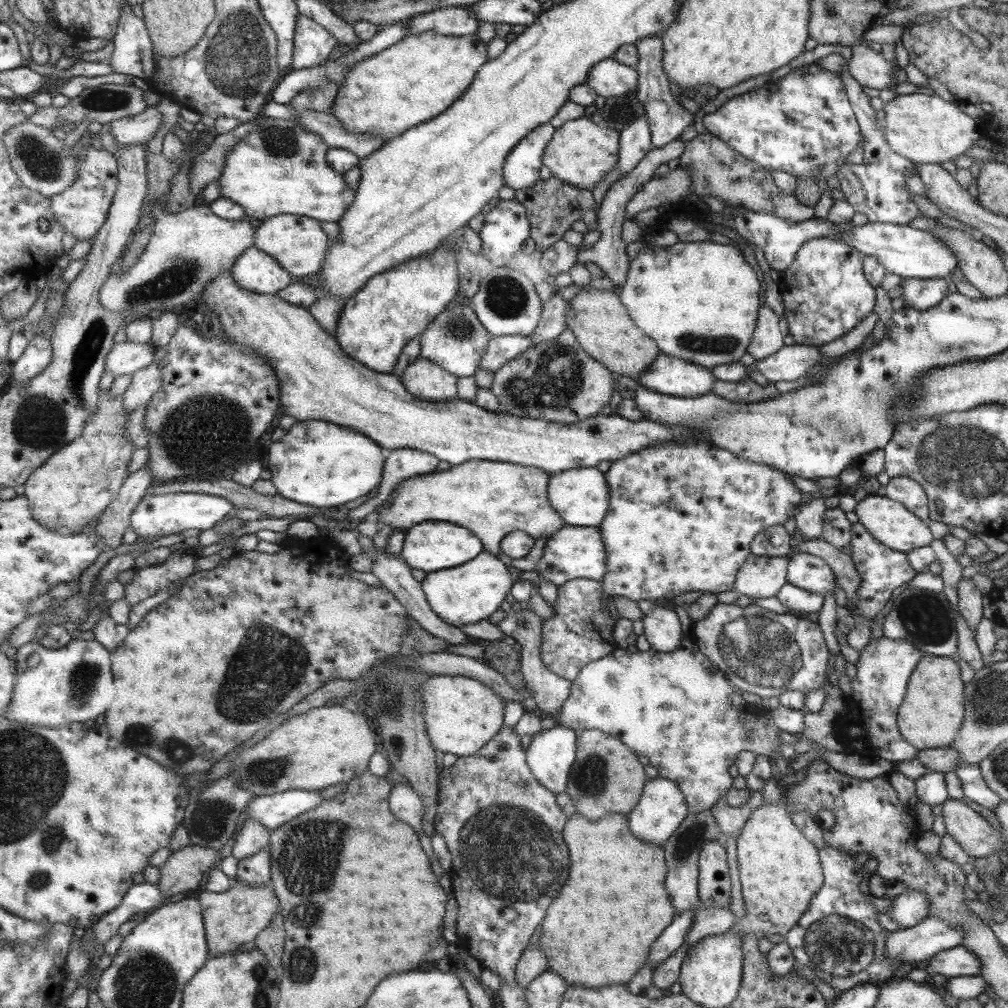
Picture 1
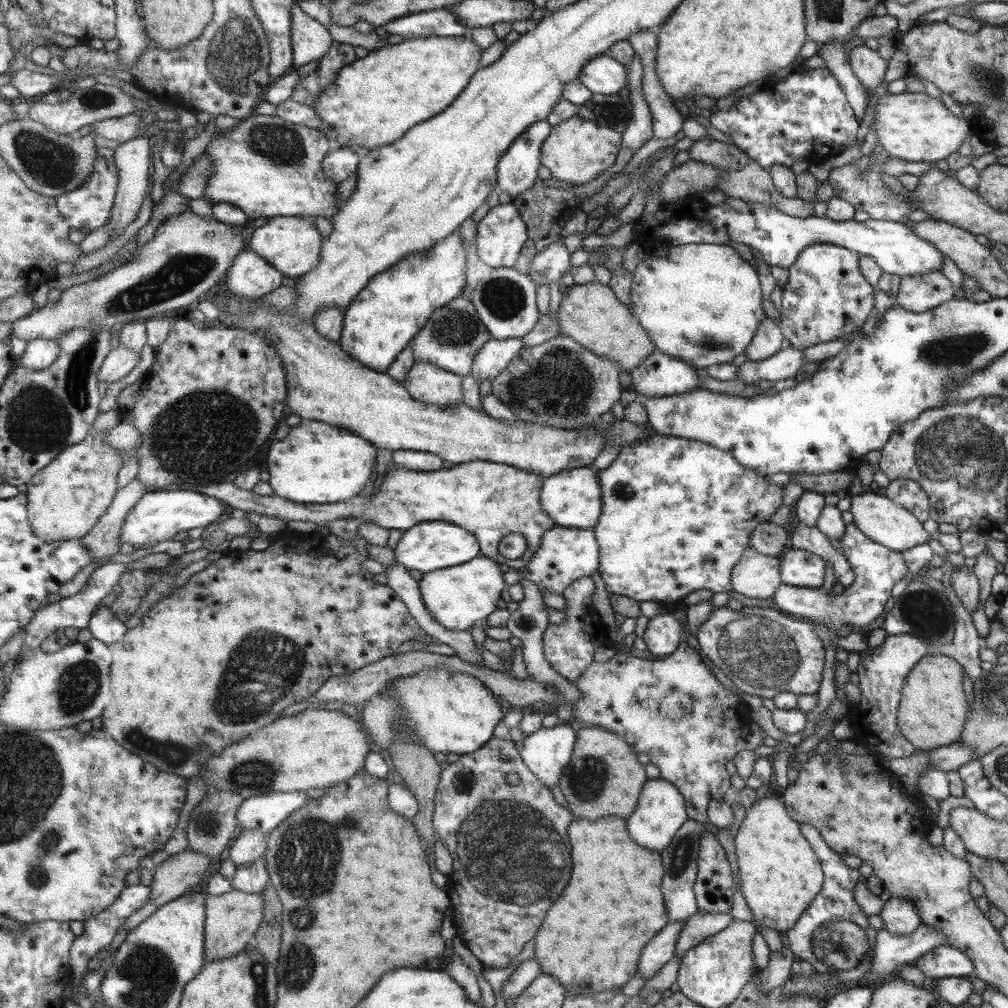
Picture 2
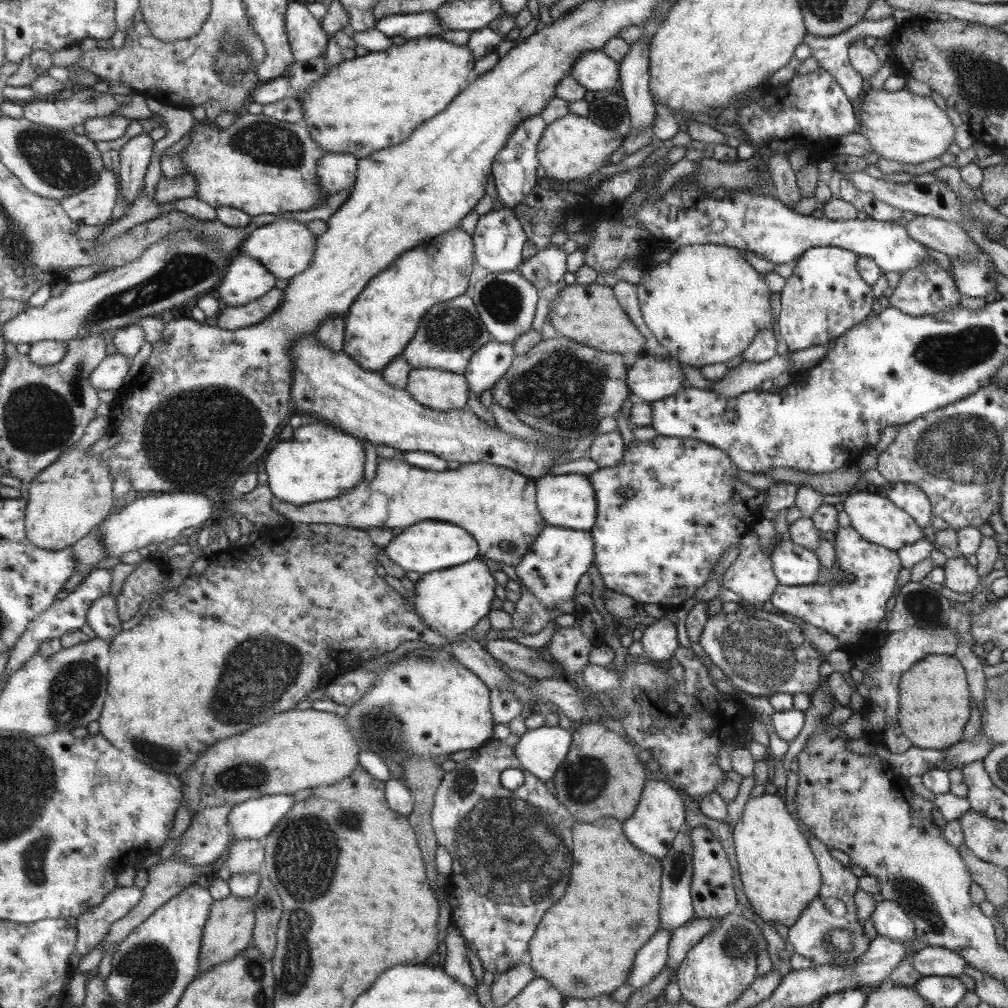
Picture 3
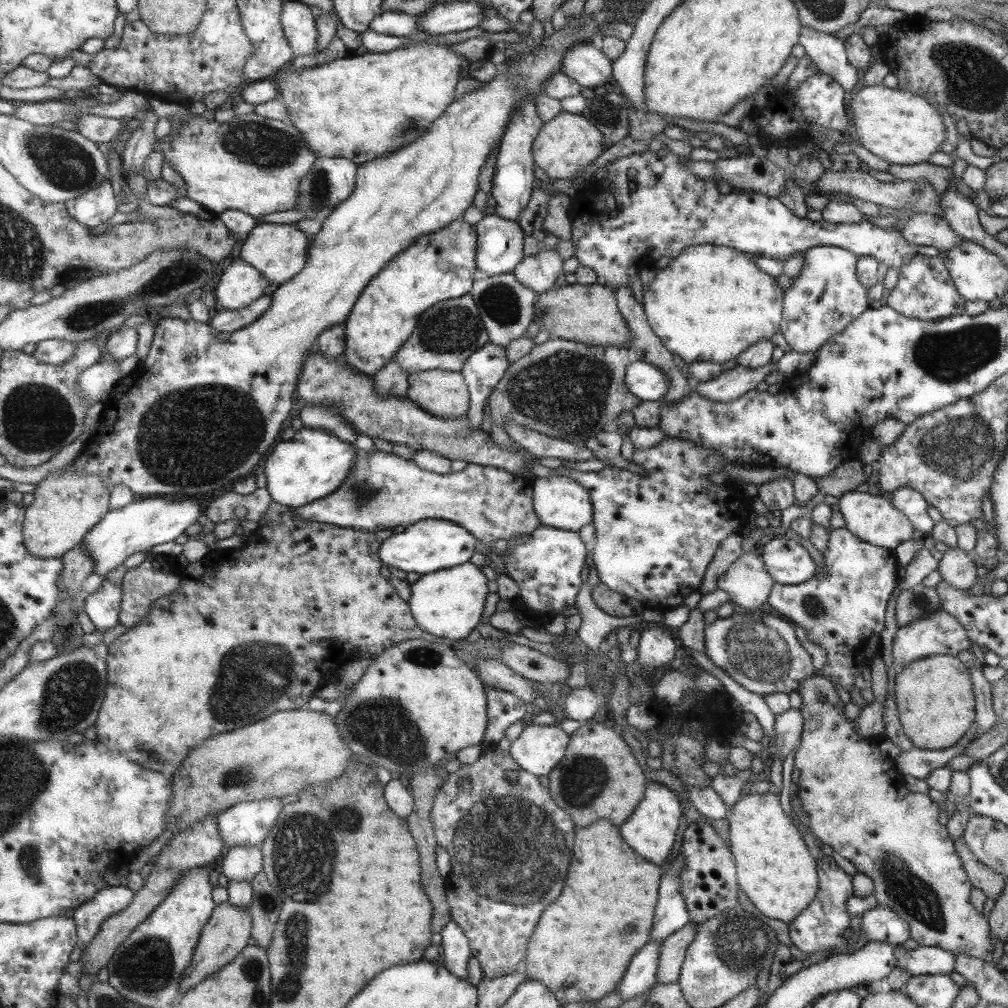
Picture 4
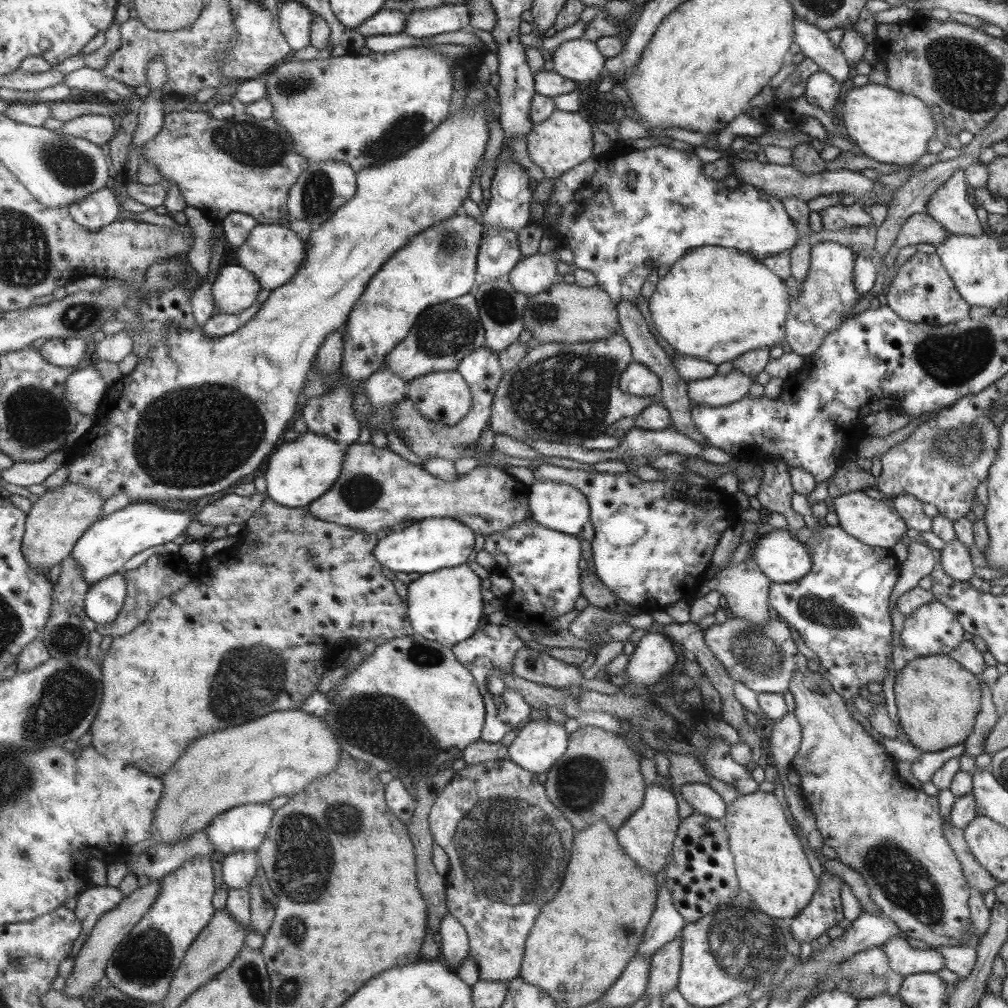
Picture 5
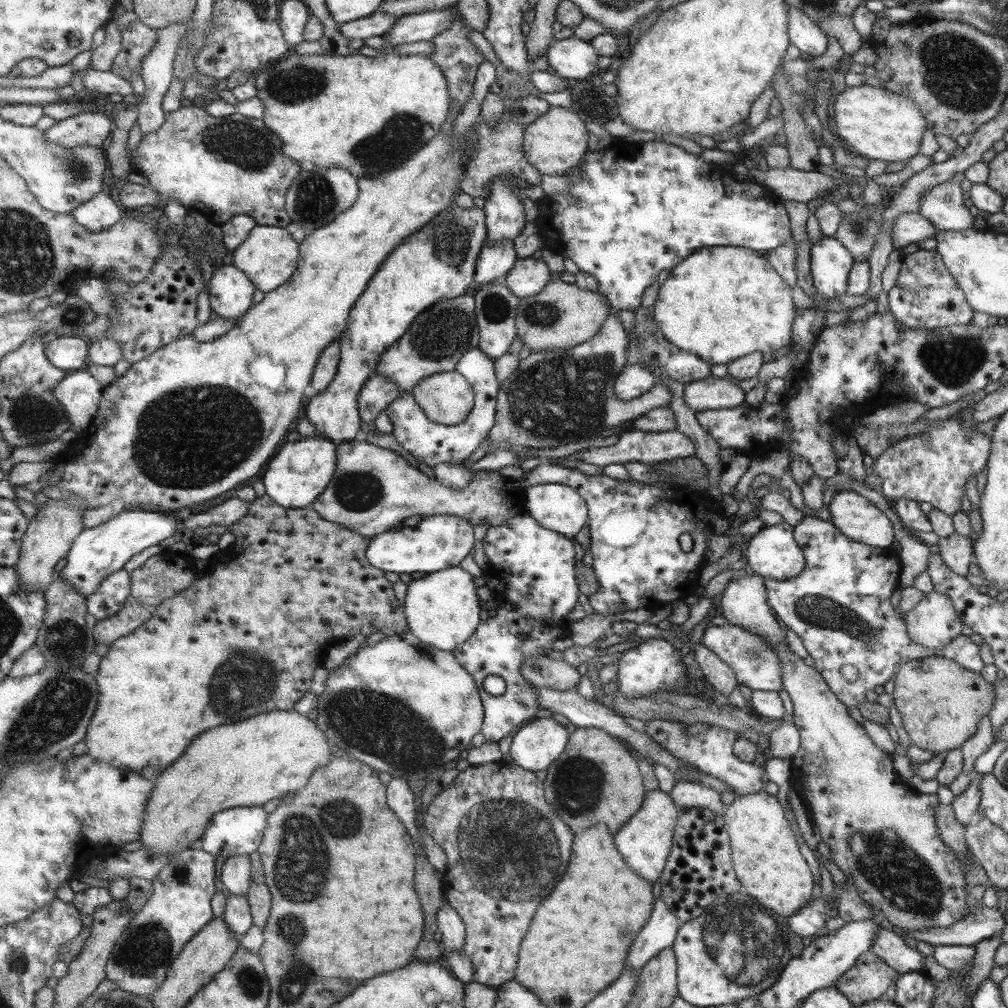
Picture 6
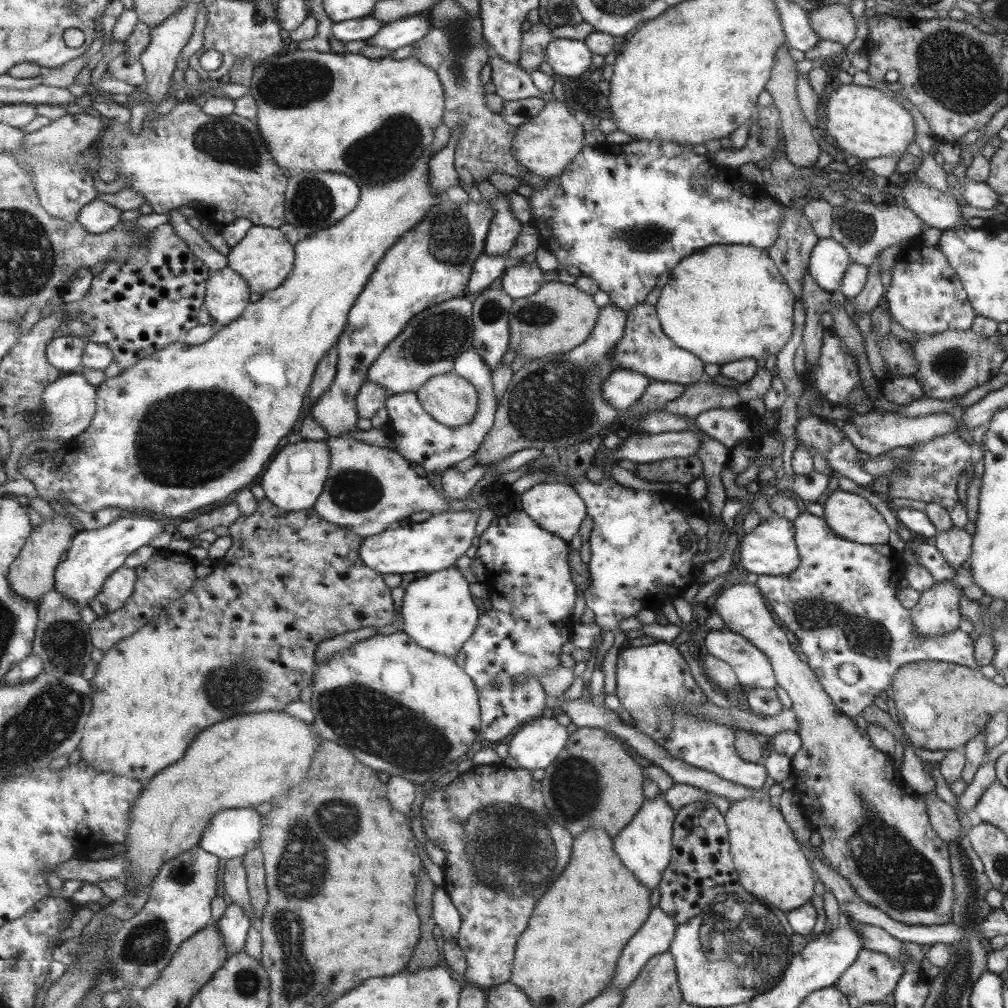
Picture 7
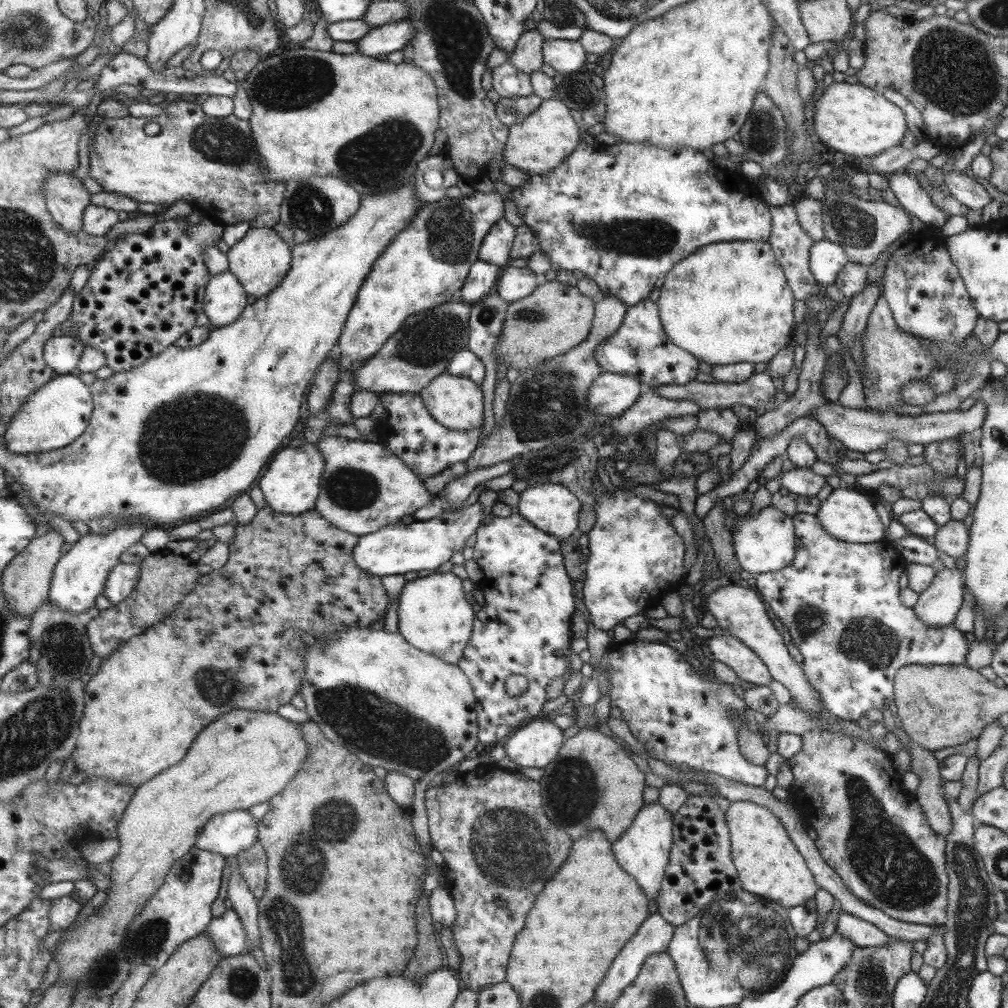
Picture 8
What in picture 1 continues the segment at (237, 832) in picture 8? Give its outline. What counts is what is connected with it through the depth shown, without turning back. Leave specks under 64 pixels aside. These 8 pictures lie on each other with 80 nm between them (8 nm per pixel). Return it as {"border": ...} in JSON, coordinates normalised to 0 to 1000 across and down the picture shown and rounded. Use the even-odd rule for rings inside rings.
{"border":[[[301,783],[276,786],[272,789],[253,789],[244,800],[244,812],[259,815],[259,818],[271,825],[293,810],[314,801],[319,794],[311,784]]]}

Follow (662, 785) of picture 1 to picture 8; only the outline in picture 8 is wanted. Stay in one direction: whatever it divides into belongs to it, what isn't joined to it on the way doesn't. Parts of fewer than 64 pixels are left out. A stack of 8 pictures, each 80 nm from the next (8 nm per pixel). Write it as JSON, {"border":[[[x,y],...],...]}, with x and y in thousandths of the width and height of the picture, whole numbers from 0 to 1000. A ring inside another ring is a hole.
{"border":[[[653,795],[638,799],[629,810],[629,815],[614,832],[610,833],[610,853],[614,861],[628,869],[642,893],[652,891],[655,878],[659,872],[662,857],[662,845],[666,839],[666,810]]]}

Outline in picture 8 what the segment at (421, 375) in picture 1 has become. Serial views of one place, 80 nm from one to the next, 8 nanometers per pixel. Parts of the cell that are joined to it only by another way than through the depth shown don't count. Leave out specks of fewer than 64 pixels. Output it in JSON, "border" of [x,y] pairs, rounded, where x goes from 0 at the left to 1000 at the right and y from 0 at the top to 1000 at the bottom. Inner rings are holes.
{"border":[[[442,369],[434,372],[415,389],[424,409],[439,424],[452,428],[467,428],[479,419],[477,387],[470,378],[461,374],[447,373]]]}

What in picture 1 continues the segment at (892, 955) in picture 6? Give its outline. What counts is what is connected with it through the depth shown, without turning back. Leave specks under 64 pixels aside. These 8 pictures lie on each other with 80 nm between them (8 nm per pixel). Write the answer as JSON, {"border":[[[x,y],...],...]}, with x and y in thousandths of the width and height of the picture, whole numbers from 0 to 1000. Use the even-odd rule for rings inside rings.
{"border":[[[952,937],[940,940],[920,951],[918,963],[921,967],[935,966],[938,971],[950,968],[967,968],[972,954],[965,944]]]}

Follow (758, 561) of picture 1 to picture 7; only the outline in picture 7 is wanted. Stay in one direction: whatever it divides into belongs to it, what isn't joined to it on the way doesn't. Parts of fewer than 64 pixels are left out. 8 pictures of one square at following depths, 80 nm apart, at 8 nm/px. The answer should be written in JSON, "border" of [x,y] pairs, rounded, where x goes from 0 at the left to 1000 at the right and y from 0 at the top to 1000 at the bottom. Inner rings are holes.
{"border":[[[735,575],[718,582],[710,591],[707,606],[713,610],[718,624],[736,629],[763,652],[772,682],[780,687],[786,697],[784,703],[792,714],[790,727],[794,730],[795,742],[783,752],[784,768],[788,771],[785,785],[801,818],[814,830],[812,841],[817,855],[846,880],[856,895],[871,901],[890,915],[899,918],[941,916],[946,895],[946,874],[940,837],[926,827],[926,820],[922,819],[923,813],[918,808],[902,810],[900,793],[894,790],[894,772],[890,772],[886,764],[885,752],[865,739],[859,725],[850,721],[847,713],[831,705],[803,660],[785,647],[781,633],[767,617],[752,581]]]}

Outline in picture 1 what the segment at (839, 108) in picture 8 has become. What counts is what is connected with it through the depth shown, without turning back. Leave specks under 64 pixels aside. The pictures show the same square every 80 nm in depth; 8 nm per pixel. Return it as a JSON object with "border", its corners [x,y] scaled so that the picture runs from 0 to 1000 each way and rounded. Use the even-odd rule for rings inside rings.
{"border":[[[903,92],[896,95],[888,95],[884,101],[876,102],[876,119],[875,127],[879,129],[880,144],[884,149],[891,152],[892,155],[906,160],[908,164],[912,163],[933,163],[934,161],[943,160],[949,155],[955,154],[955,149],[959,145],[963,145],[965,141],[971,139],[969,127],[967,127],[967,119],[963,119],[955,111],[951,111],[949,107],[941,105],[931,95],[920,95],[920,93]]]}

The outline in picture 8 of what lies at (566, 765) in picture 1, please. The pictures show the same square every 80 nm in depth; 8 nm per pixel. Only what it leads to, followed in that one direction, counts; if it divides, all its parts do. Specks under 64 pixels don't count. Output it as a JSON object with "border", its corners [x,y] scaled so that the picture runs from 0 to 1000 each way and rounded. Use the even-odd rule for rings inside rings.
{"border":[[[540,712],[525,715],[519,722],[511,723],[497,739],[501,750],[515,762],[539,762],[554,748],[559,728],[553,720]]]}

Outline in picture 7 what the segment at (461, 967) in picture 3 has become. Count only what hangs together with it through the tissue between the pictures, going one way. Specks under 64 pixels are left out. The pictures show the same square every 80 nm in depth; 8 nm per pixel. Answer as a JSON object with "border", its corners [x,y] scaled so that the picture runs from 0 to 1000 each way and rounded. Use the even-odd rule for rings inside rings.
{"border":[[[432,879],[430,885],[430,913],[438,925],[437,933],[450,933],[456,920],[456,909],[443,889],[439,879]]]}

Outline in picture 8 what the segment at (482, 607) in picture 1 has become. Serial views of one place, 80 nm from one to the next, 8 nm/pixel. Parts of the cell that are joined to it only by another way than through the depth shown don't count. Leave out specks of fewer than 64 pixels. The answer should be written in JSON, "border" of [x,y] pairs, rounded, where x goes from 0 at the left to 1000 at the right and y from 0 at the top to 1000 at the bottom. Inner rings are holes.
{"border":[[[428,567],[421,573],[403,577],[395,591],[394,625],[404,639],[418,647],[428,648],[443,659],[452,660],[457,656],[458,647],[466,637],[467,617],[470,617],[469,605],[459,593],[457,577],[447,567]]]}

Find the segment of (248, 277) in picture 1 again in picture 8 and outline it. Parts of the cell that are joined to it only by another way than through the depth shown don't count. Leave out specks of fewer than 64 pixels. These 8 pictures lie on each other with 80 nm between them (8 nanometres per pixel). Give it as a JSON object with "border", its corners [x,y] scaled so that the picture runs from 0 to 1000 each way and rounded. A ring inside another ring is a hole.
{"border":[[[228,268],[210,274],[204,286],[202,310],[208,322],[217,326],[238,316],[247,304],[247,293],[239,279]]]}

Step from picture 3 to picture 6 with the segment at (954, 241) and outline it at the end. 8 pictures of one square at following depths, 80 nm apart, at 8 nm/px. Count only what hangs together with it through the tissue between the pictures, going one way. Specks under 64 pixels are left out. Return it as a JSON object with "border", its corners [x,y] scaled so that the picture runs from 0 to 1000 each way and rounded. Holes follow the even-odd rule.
{"border":[[[896,210],[883,224],[883,239],[887,247],[893,248],[899,242],[909,242],[913,238],[926,235],[929,230],[920,216],[908,210]]]}

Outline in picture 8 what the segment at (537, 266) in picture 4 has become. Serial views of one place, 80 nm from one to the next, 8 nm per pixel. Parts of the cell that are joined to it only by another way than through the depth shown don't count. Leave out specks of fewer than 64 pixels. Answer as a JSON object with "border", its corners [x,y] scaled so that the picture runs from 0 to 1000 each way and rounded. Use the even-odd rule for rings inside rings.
{"border":[[[505,263],[498,266],[489,290],[504,302],[525,294],[532,284],[532,276],[522,264]]]}

